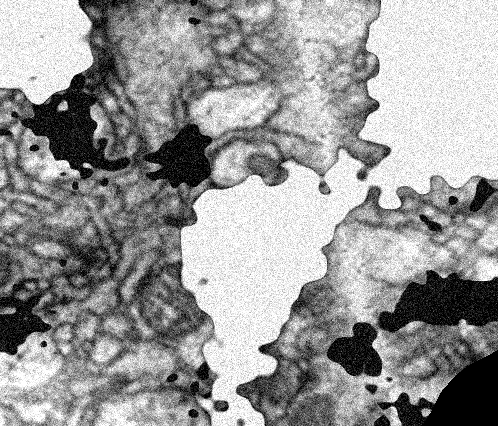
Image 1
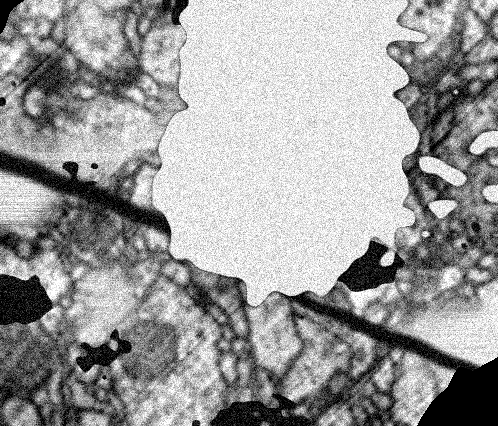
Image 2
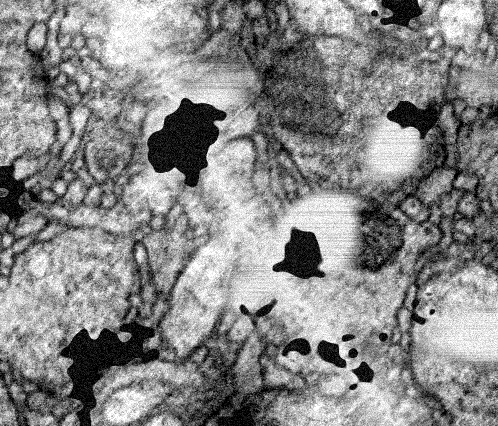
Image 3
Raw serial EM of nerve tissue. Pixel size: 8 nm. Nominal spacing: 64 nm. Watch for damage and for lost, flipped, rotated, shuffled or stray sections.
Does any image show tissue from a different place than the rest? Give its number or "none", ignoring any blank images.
none

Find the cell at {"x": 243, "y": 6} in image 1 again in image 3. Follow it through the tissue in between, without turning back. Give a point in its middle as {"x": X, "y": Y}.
{"x": 131, "y": 120}

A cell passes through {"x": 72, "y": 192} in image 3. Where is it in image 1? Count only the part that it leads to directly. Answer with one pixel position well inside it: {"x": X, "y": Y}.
{"x": 337, "y": 80}

